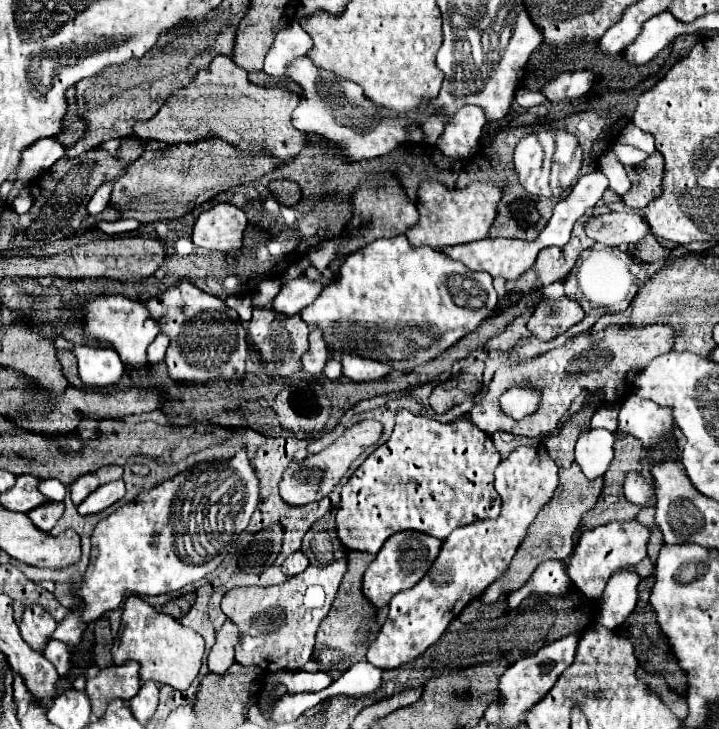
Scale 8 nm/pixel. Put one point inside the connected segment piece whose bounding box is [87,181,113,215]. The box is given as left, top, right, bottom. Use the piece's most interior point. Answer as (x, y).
(99, 201)

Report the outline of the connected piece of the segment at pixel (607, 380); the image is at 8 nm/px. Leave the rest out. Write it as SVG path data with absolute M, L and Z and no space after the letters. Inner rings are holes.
M649 325L643 329L617 327L599 333L581 333L569 339L563 347L553 349L547 355L543 353L533 361L521 365L501 365L489 385L489 393L485 395L485 399L481 399L481 403L477 403L471 409L473 423L487 435L505 431L505 433L525 435L525 437L539 437L539 435L543 437L557 427L559 419L567 413L571 401L579 397L583 391L587 391L589 405L593 405L595 409L603 407L603 403L611 405L615 401L621 401L627 393L631 393L635 377L655 357L671 351L673 335L675 333L665 325ZM517 383L533 385L541 393L539 409L521 421L513 421L499 405L499 397L507 389L517 387Z

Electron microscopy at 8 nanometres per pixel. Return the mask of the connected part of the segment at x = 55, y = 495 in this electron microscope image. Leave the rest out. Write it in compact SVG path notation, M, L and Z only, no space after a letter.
M47 479L41 483L41 493L45 493L45 497L49 497L51 501L63 501L65 487L57 479Z

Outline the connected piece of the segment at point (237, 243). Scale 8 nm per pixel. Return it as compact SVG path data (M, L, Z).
M217 203L199 213L193 223L193 243L201 249L231 251L241 247L245 231L245 213L229 203Z

